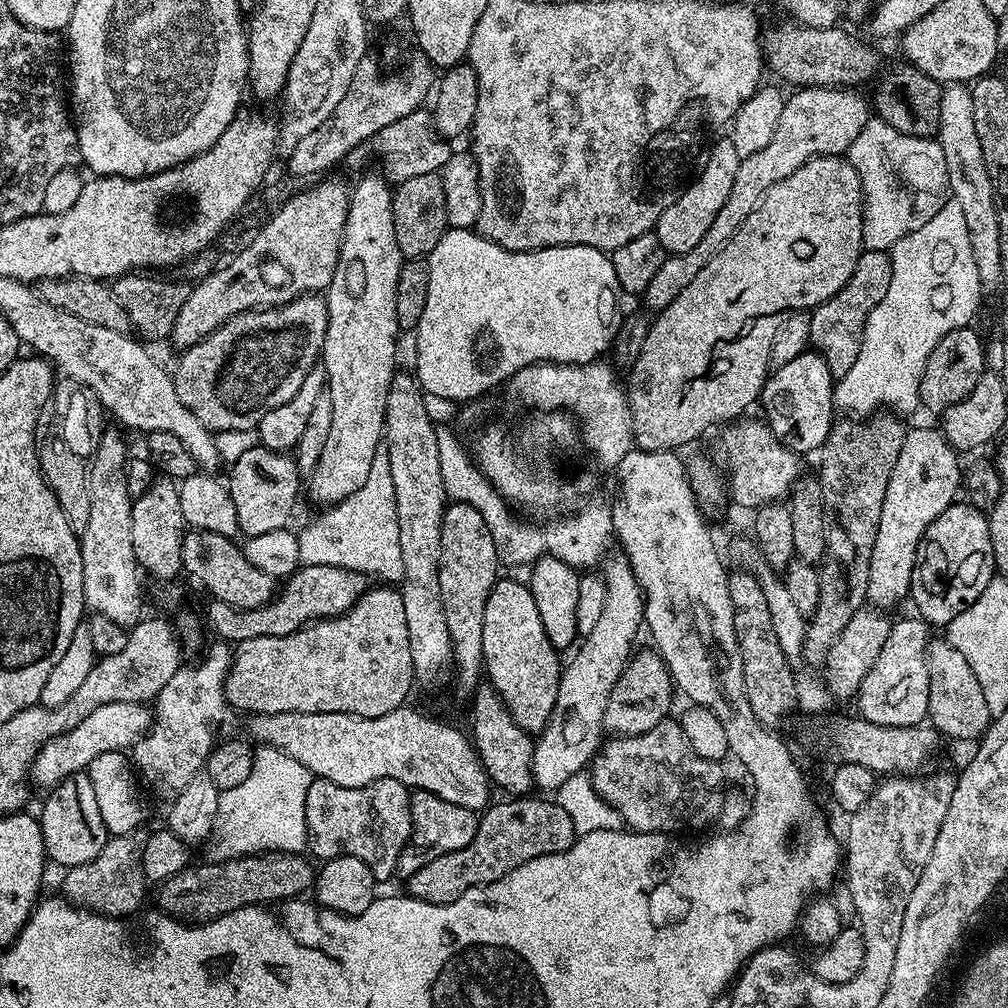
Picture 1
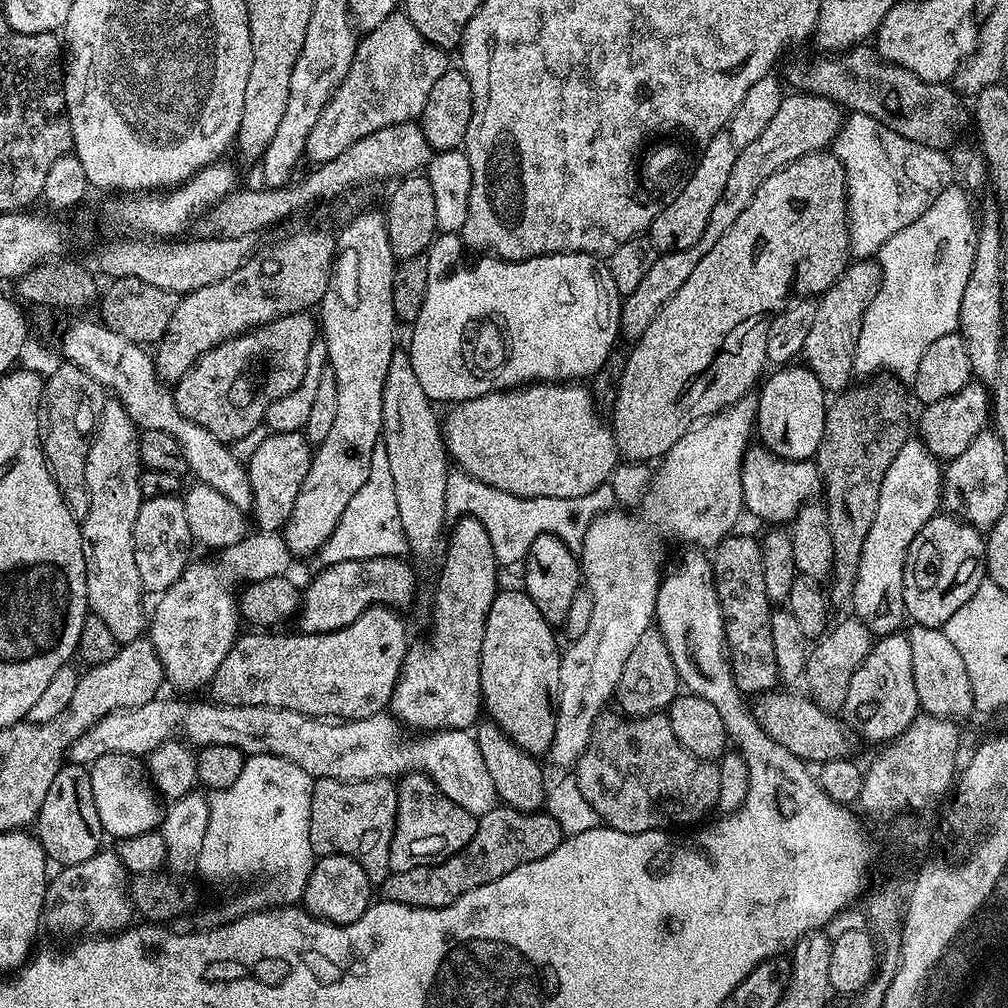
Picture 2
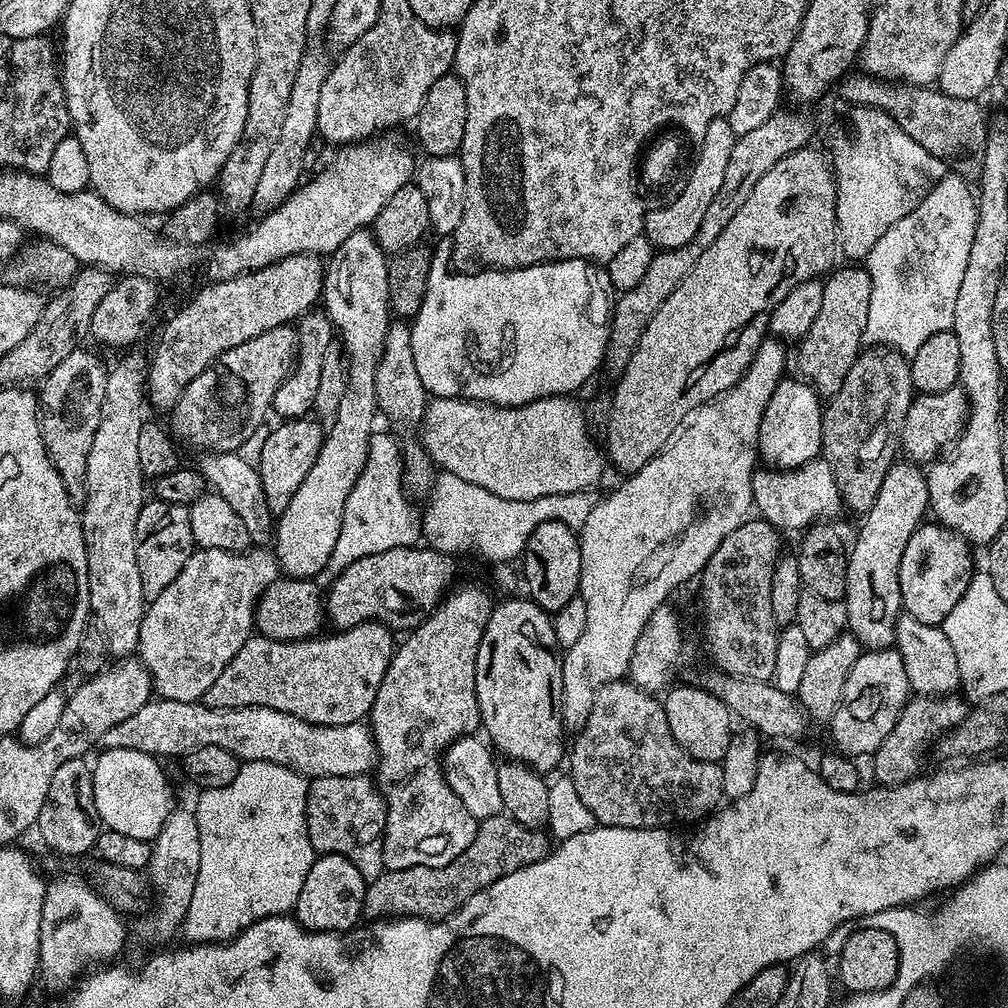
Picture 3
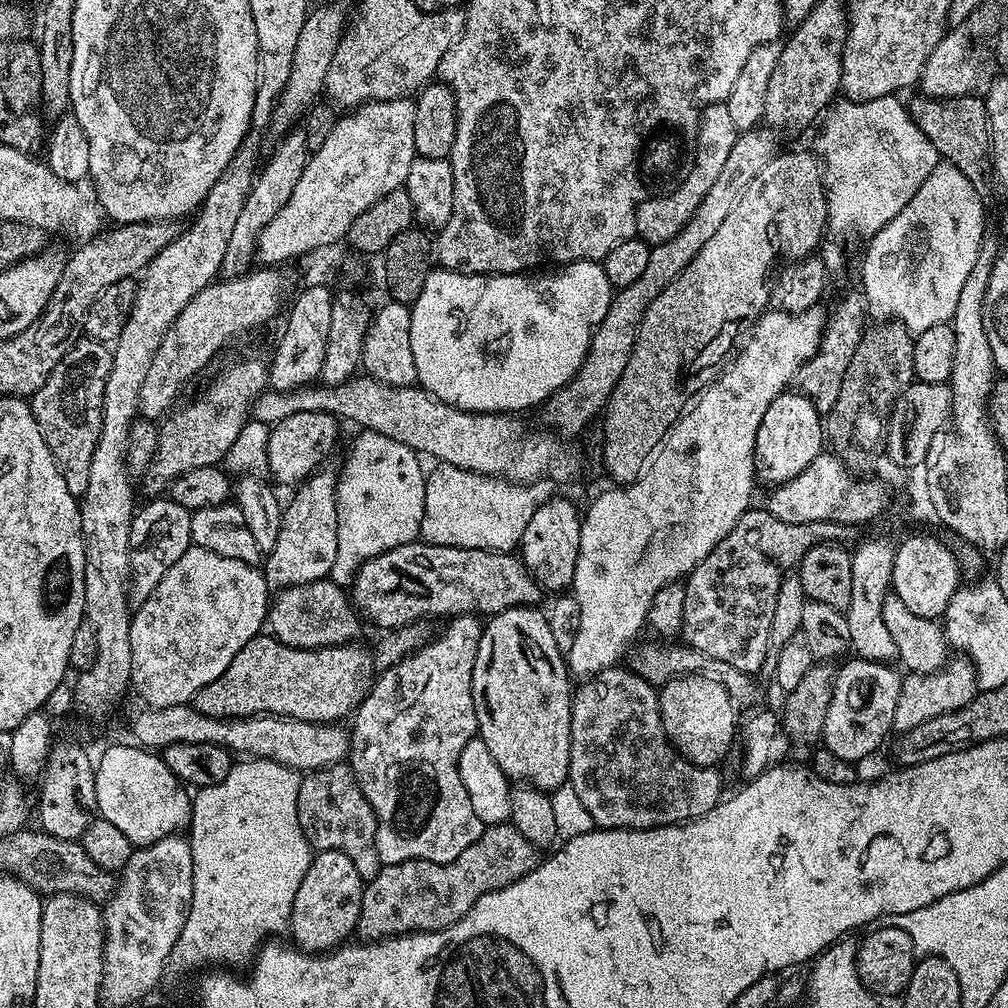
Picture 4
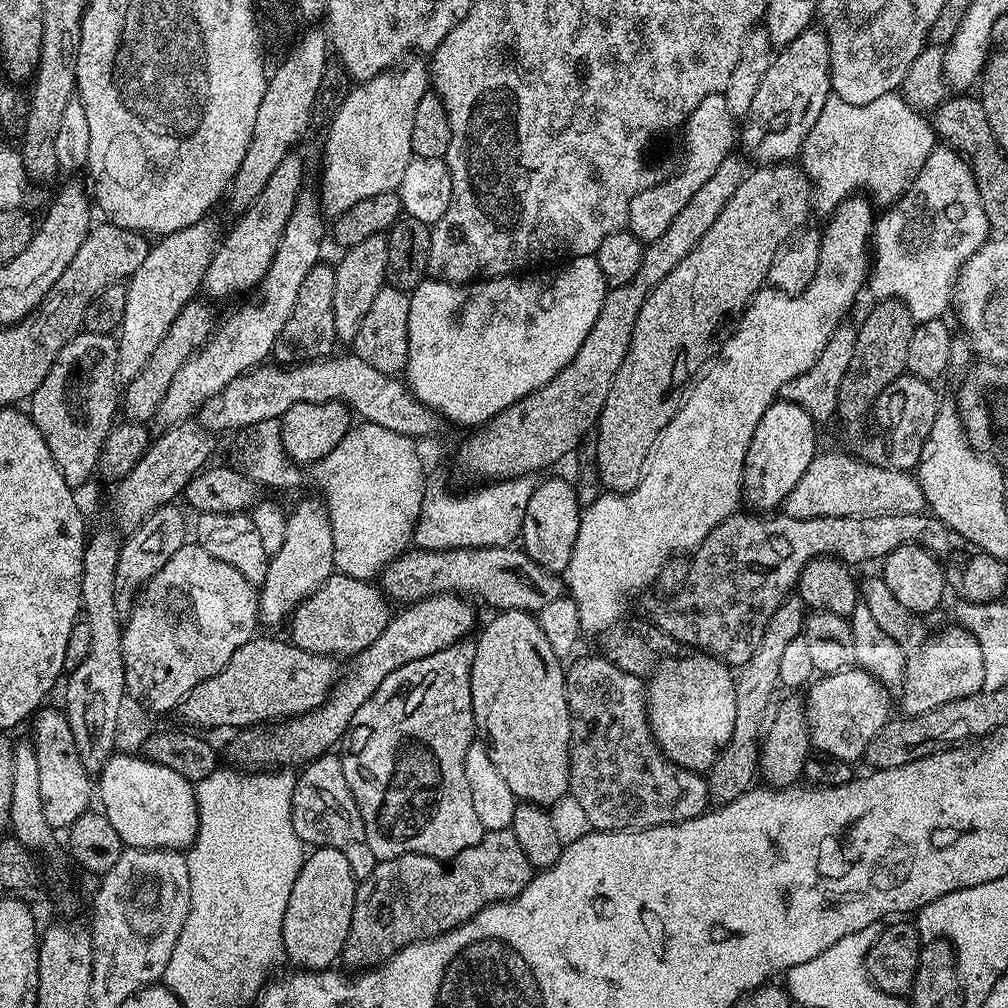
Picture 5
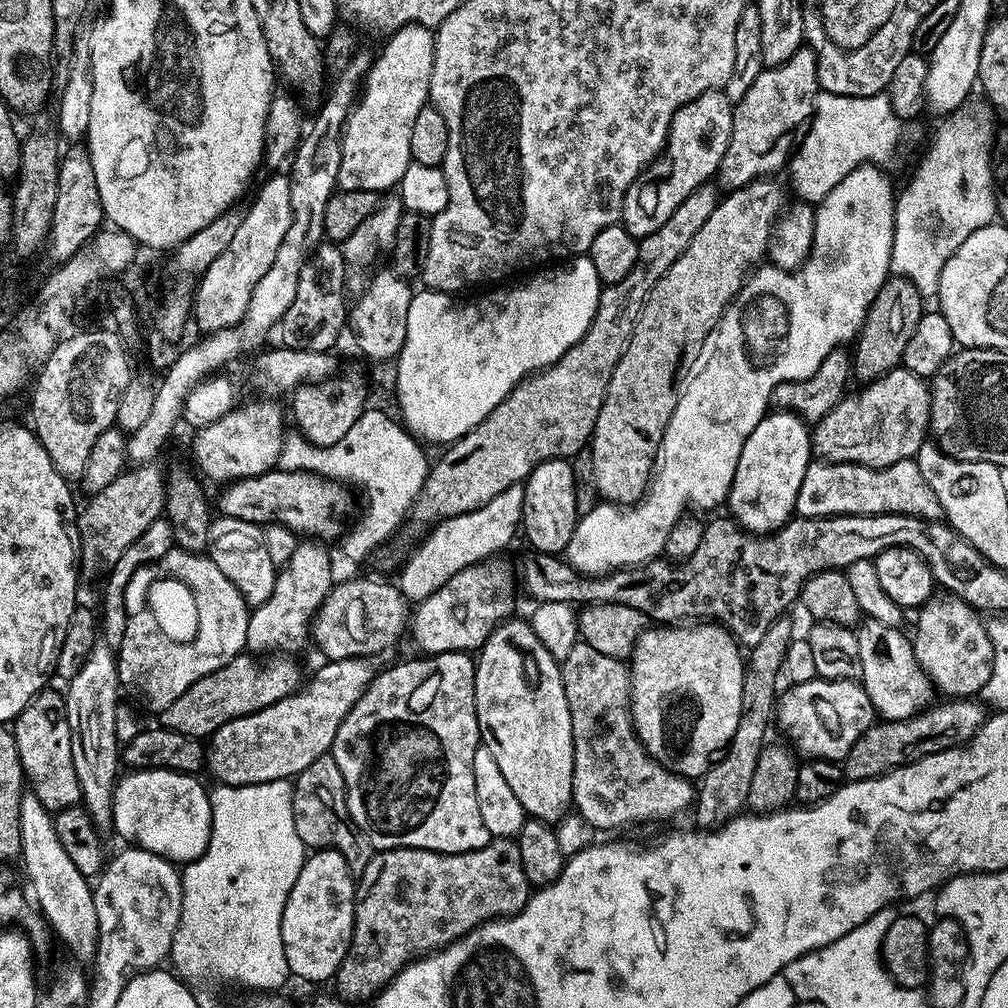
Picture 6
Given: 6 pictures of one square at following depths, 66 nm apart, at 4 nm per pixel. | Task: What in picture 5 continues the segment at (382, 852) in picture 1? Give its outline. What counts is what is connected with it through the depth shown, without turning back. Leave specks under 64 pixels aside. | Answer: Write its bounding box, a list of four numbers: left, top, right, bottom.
[292,755,378,881]

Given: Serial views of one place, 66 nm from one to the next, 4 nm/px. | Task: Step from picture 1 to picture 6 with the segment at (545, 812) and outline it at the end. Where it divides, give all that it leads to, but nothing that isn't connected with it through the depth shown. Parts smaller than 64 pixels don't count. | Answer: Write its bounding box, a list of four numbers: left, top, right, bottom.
[334,838,530,1002]

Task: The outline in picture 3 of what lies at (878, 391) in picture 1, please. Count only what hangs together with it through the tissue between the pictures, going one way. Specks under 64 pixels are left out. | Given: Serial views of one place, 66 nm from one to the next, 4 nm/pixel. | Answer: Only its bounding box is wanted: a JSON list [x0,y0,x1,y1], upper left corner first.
[864,174,977,358]

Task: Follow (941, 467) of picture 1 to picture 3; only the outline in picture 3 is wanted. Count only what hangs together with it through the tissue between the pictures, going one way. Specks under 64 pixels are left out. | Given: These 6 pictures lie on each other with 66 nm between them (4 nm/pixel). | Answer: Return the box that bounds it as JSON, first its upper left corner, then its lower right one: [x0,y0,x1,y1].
[842,462,929,650]

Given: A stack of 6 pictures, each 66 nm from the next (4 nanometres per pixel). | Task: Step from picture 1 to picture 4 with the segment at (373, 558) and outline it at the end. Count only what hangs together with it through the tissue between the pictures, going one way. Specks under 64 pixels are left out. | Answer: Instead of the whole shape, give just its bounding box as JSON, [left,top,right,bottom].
[330,430,426,586]

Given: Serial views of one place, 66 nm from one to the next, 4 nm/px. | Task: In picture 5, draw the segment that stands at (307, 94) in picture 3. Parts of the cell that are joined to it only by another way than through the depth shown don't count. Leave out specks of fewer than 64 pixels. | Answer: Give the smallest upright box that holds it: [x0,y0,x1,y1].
[202,154,304,301]

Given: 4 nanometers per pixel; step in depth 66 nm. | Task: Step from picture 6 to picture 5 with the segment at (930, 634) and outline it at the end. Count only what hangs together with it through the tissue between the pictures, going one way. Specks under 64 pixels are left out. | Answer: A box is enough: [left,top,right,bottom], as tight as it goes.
[900,626,986,716]

